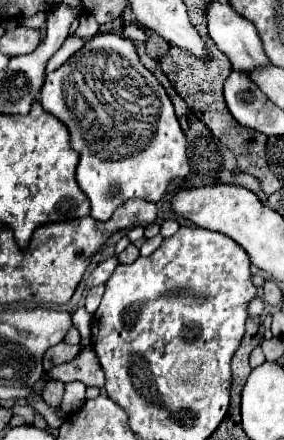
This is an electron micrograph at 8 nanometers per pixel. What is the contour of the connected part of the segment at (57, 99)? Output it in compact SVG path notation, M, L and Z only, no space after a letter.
M97 34L87 40L85 46L67 60L67 64L45 76L39 102L47 112L67 124L71 132L71 148L81 154L77 184L91 202L91 216L99 222L109 220L111 214L127 200L143 198L159 202L173 180L189 176L187 140L177 122L173 104L155 76L139 62L135 44L119 34Z

